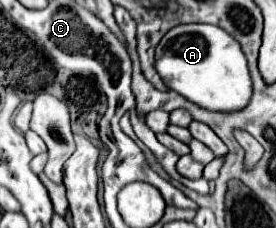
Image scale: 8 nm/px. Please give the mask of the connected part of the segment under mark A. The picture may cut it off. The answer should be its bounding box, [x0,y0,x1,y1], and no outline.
[156,23,252,113]

